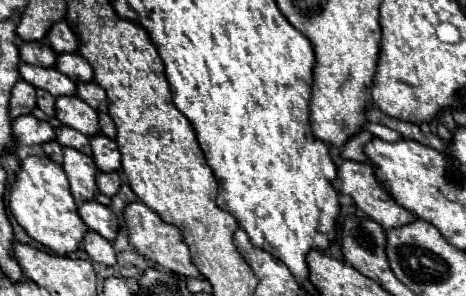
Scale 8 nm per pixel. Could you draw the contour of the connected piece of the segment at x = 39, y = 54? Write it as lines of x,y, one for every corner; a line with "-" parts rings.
43,40
21,42
19,54
21,54
21,60
23,62
35,64
35,66
43,66
43,68
53,66
55,64
55,58
57,58
57,54
53,52
53,48
47,42
43,42

